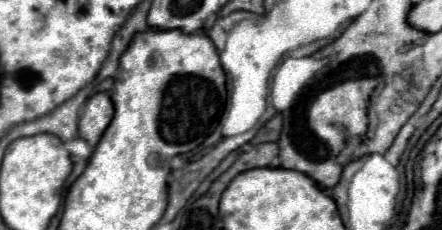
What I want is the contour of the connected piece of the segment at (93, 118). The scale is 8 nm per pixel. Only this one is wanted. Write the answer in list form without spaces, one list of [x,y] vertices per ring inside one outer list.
[[[100,92],[96,96],[92,96],[82,114],[80,114],[80,120],[78,120],[78,134],[82,140],[88,142],[90,148],[96,148],[100,136],[104,134],[106,126],[110,124],[114,116],[114,106],[110,102],[110,96]]]

